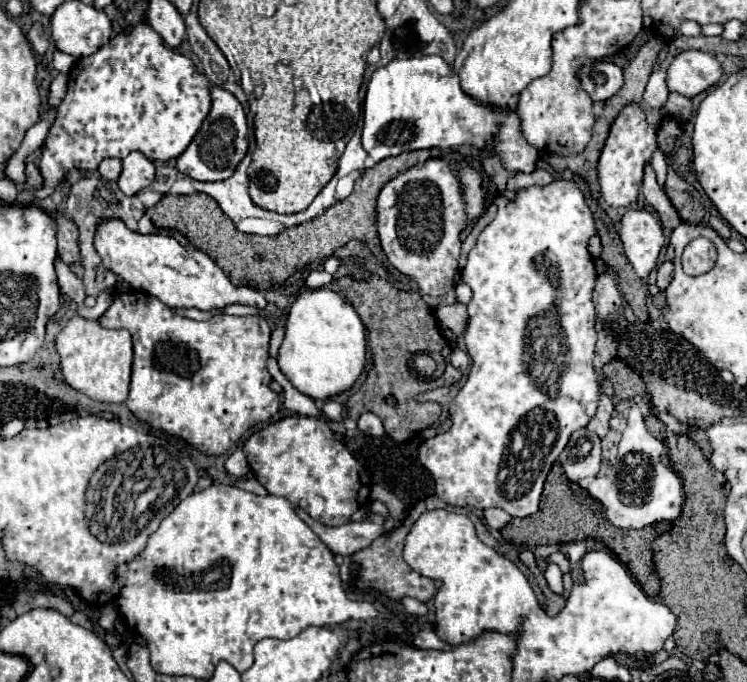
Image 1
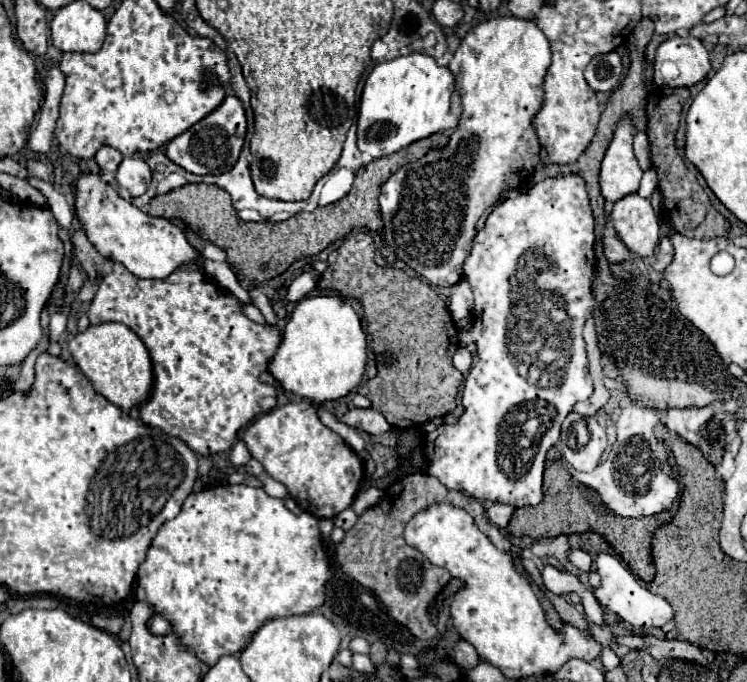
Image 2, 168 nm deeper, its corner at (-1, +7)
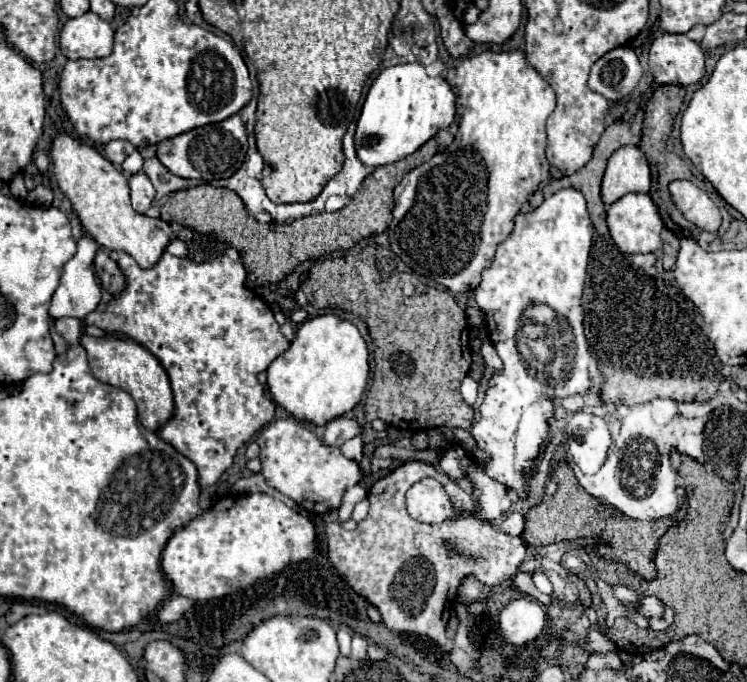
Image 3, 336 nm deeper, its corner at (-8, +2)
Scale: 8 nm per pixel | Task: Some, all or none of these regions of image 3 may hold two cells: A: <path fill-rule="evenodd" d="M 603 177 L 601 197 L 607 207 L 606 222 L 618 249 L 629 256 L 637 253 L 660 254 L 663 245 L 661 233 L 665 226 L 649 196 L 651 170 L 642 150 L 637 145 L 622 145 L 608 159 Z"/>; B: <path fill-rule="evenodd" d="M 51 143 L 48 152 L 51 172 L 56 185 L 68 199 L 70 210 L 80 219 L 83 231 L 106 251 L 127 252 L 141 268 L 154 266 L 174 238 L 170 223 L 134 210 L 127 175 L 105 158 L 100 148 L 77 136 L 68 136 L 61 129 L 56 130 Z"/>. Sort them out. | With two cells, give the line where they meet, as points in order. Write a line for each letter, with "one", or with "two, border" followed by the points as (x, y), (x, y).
A: two, border (648, 193), (625, 193), (607, 207)
B: one

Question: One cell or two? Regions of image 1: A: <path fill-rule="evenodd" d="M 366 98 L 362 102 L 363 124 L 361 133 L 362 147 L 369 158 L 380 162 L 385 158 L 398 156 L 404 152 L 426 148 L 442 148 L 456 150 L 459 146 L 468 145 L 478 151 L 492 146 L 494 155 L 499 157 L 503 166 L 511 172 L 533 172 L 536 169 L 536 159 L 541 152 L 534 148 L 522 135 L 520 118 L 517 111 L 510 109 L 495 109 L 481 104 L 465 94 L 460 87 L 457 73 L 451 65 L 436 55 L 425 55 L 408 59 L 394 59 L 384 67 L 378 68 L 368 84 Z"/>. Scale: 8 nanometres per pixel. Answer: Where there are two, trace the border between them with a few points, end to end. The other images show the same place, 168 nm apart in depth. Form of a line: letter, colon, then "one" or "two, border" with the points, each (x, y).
A: one

